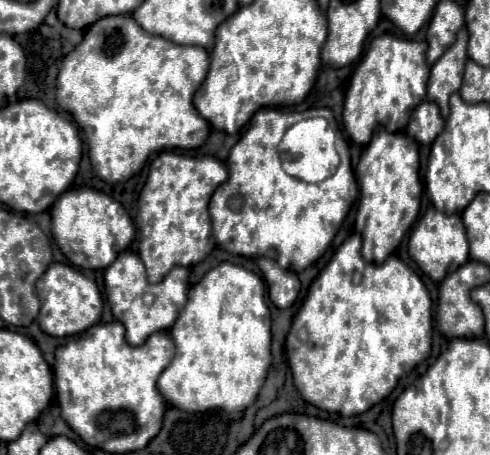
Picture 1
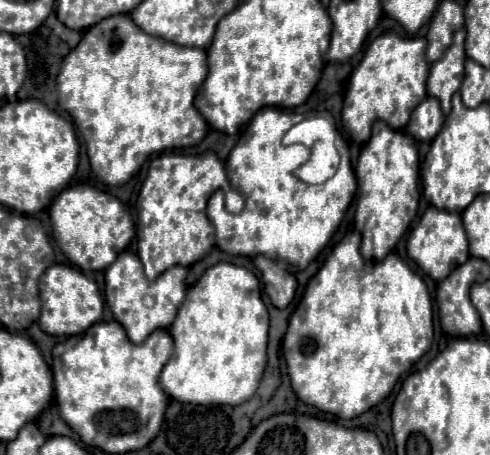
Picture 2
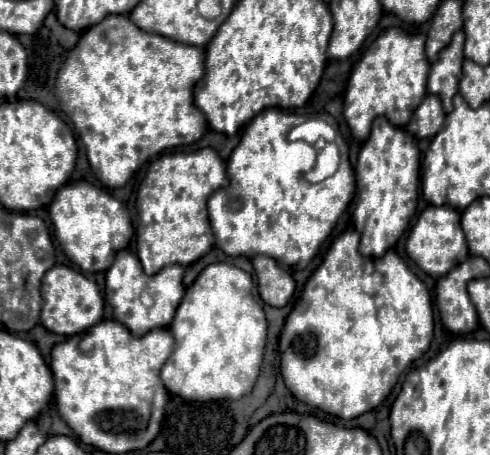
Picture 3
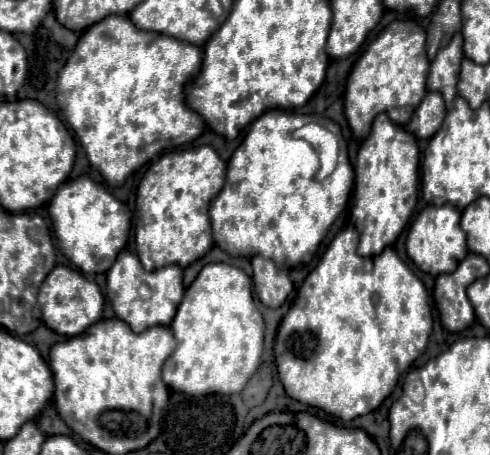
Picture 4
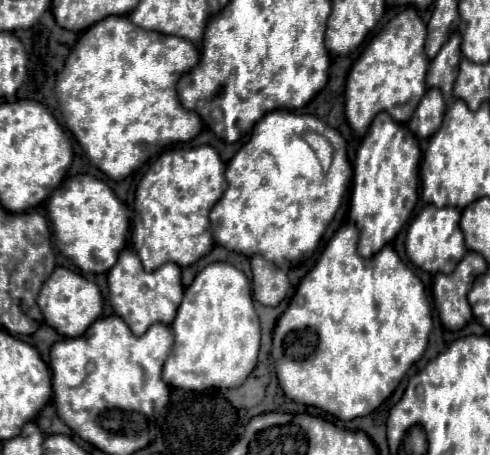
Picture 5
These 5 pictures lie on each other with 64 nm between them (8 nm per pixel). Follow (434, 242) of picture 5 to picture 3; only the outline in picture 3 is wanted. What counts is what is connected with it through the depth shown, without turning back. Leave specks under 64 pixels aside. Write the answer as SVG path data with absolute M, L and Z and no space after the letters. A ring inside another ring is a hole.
M428 206L412 226L408 240L406 240L406 250L408 256L430 276L440 278L446 276L454 266L462 264L468 258L468 246L466 246L466 236L460 226L460 212L454 208L436 208Z

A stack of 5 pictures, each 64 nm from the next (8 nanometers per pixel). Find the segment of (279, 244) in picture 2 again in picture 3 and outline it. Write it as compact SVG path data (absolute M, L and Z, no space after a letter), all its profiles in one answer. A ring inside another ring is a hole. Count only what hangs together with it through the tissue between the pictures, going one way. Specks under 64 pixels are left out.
M266 108L260 112L244 130L240 144L234 148L226 162L226 174L230 180L228 188L216 190L208 200L208 216L214 230L215 246L224 250L228 256L246 256L254 258L258 254L270 256L284 266L308 266L310 260L320 250L322 242L330 236L338 218L346 210L356 193L354 168L348 160L348 146L342 146L342 160L334 176L326 178L320 184L310 184L304 180L304 172L312 168L316 156L308 142L304 140L286 140L288 132L302 122L298 114L286 114L278 108ZM230 200L240 200L240 208L232 210Z

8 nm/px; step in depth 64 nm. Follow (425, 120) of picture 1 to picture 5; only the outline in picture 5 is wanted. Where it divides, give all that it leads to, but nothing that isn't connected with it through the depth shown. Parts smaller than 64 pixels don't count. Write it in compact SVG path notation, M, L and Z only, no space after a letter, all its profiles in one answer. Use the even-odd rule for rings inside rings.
M430 88L426 96L420 100L414 118L408 122L408 130L418 138L430 138L442 124L446 112L446 102L438 88Z

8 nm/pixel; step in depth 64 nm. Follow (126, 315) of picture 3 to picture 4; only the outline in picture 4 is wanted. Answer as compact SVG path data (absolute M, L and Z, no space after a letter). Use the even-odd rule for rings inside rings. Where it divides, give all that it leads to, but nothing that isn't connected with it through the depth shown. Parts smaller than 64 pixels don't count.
M122 250L116 262L112 264L112 268L108 270L106 294L108 294L108 300L112 302L116 316L122 322L126 322L132 328L132 332L140 334L152 326L170 326L172 316L176 314L176 308L184 296L182 268L172 264L156 272L144 272L134 252Z

